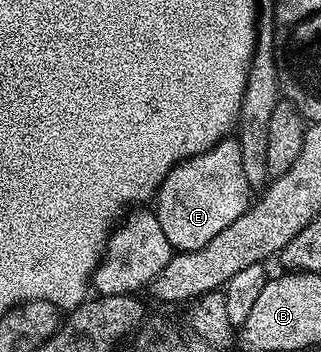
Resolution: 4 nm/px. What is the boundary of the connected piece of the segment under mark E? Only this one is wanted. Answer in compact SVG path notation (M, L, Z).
M234 137L193 155L173 167L155 193L157 221L175 252L190 252L207 245L246 211L251 185L244 173L242 148Z

